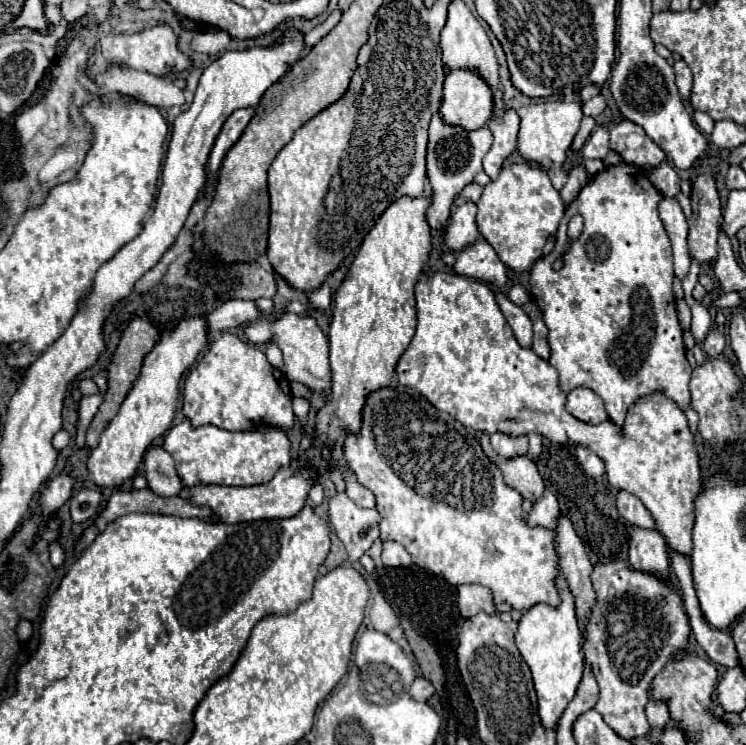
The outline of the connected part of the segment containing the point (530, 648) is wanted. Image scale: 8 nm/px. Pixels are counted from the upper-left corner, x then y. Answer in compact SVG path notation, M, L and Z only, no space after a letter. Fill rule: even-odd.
M557 574L555 586L561 598L559 606L535 604L519 620L515 632L515 644L529 664L537 698L539 698L539 716L543 726L553 728L561 718L567 704L573 700L577 686L583 676L583 654L581 654L581 630L575 612L575 598L569 590L569 584L563 574Z

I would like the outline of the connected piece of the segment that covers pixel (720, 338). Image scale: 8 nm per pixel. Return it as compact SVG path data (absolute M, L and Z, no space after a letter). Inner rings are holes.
M711 330L703 342L703 350L707 352L707 356L715 358L715 356L721 356L723 348L725 348L725 336L719 330Z

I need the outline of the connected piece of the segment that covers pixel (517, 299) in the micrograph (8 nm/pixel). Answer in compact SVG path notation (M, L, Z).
M515 284L515 286L509 290L509 294L507 294L507 296L509 296L509 300L511 300L511 302L515 302L517 306L519 306L519 304L523 306L525 302L529 302L529 300L531 300L529 290L527 290L525 286L521 286L521 284Z

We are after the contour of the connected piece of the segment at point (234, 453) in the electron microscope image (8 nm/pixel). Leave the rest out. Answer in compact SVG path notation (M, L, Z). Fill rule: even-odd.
M189 420L173 426L163 448L173 456L177 474L187 488L199 484L221 484L221 486L255 486L265 484L273 474L291 462L291 444L283 430L277 428L257 428L249 432L229 432L217 426L191 428Z

